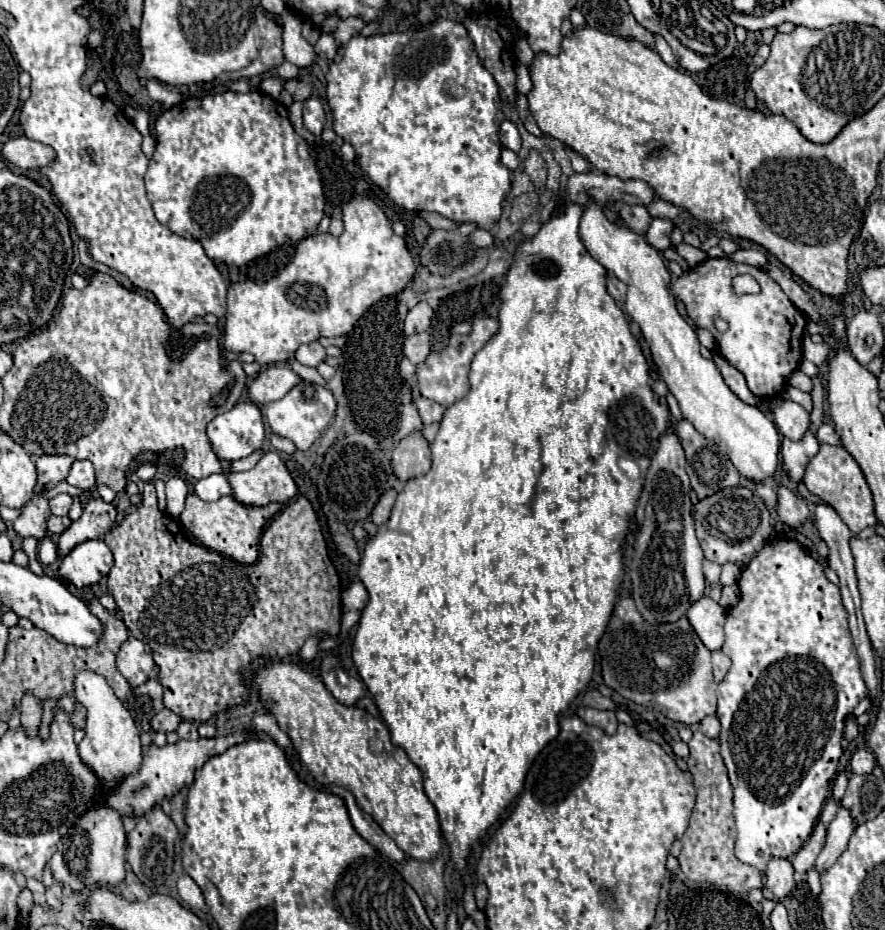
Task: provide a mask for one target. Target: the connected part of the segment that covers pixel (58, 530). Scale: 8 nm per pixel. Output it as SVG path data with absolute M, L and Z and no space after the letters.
M50 516L50 520L48 520L48 532L56 534L56 536L60 536L68 526L70 526L70 518L68 516L64 516L64 518Z

